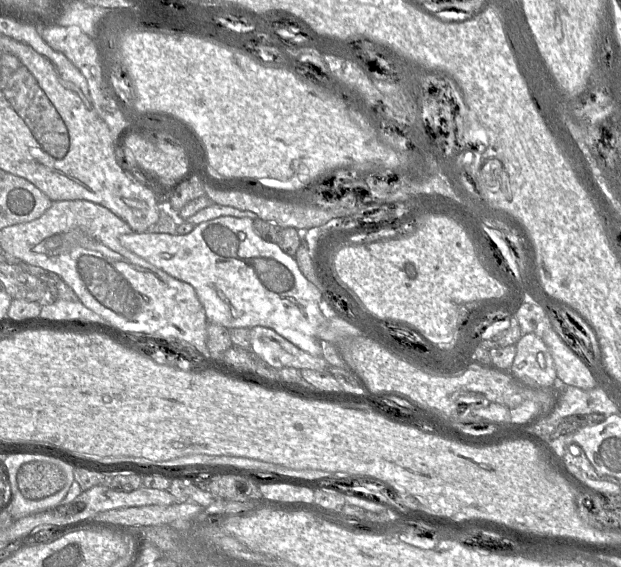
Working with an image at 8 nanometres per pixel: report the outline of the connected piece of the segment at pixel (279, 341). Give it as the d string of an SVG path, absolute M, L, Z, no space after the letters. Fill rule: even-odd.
M268 327L250 328L250 343L253 355L275 368L327 371L329 366L322 356L310 355Z

